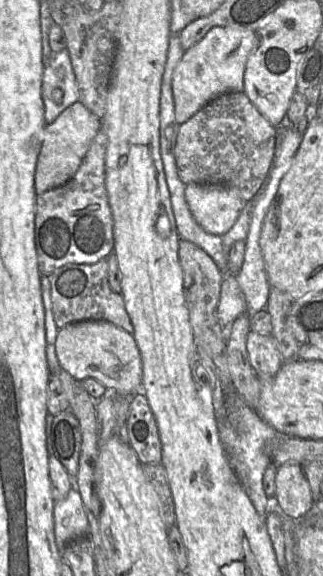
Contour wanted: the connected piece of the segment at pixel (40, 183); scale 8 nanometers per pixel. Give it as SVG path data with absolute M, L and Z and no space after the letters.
M80 101L68 106L52 123L46 124L35 170L37 196L64 185L75 175L101 127L102 121Z

